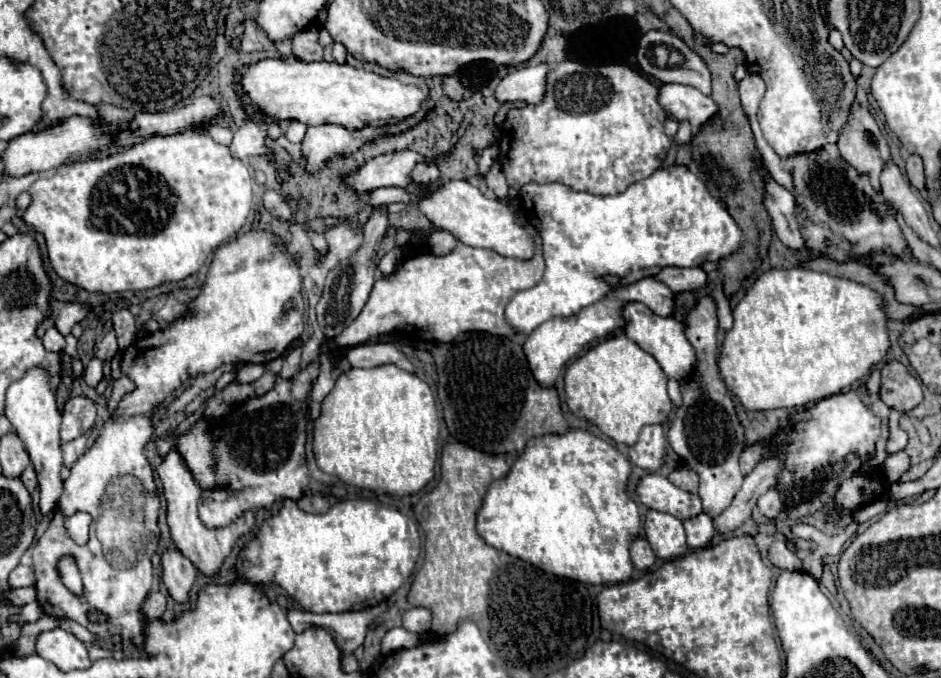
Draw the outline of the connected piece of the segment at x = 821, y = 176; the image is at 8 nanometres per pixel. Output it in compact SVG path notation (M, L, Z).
M816 149L814 153L796 153L790 157L794 167L794 197L796 197L796 219L800 225L800 233L806 241L802 253L812 255L828 255L828 259L840 259L844 261L856 261L848 259L848 251L852 255L872 255L872 251L892 251L892 255L908 255L908 243L900 231L900 225L896 221L898 211L892 205L886 205L886 215L878 215L870 205L876 203L878 191L870 185L868 175L860 175L854 167L848 167L844 163L844 157L838 155L832 161L824 161L824 149Z

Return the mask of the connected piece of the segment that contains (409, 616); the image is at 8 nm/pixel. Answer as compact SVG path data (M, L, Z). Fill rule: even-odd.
M418 607L418 609L410 609L402 615L402 627L406 631L412 633L430 633L430 625L432 625L432 611Z

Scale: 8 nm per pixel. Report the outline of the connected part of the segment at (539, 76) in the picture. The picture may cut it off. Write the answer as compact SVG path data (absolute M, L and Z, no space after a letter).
M530 65L508 73L496 87L494 97L500 103L506 101L526 101L526 103L540 103L544 97L546 87L546 65Z

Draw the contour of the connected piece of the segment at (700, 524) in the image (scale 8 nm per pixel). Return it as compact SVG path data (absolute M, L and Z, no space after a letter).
M700 513L688 521L684 521L688 547L692 549L708 549L716 537L716 527L706 513Z

